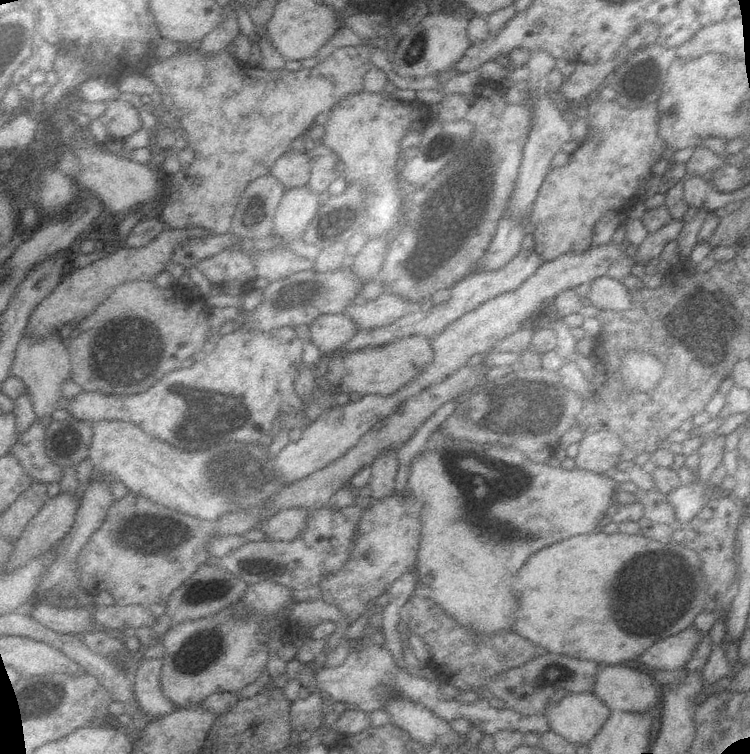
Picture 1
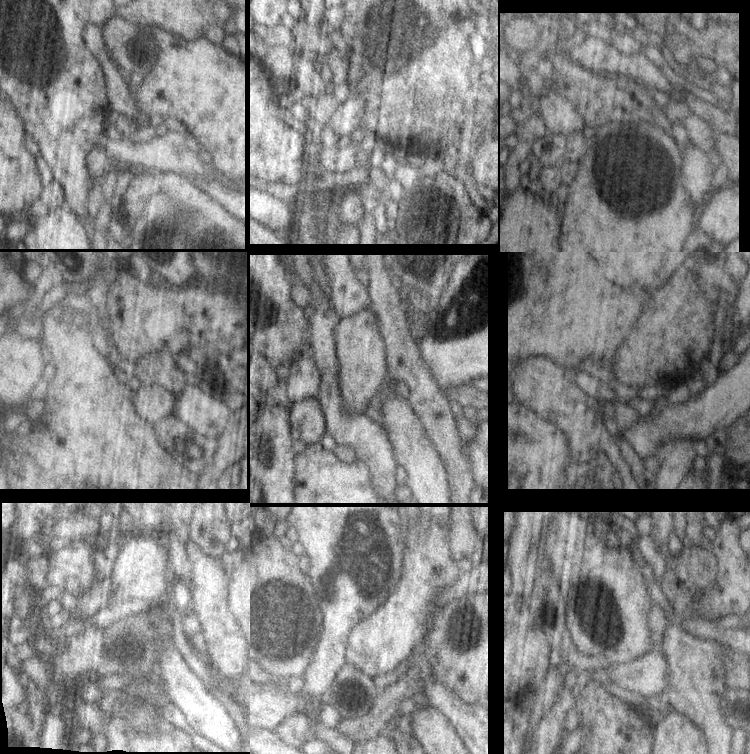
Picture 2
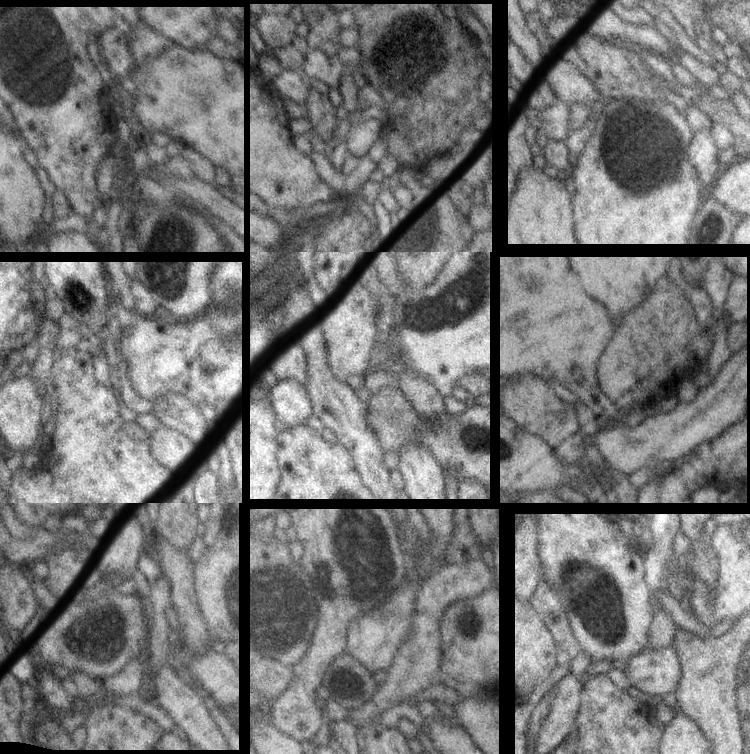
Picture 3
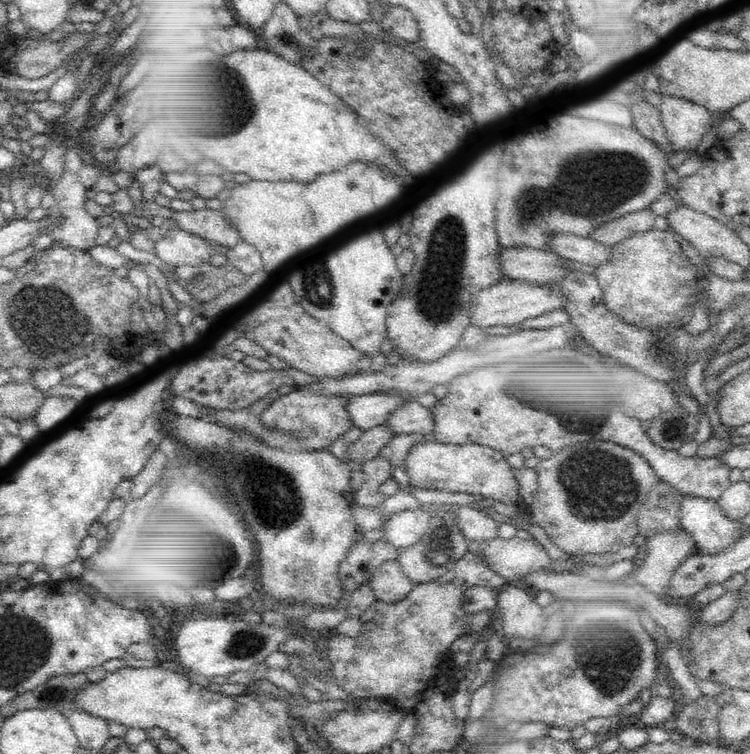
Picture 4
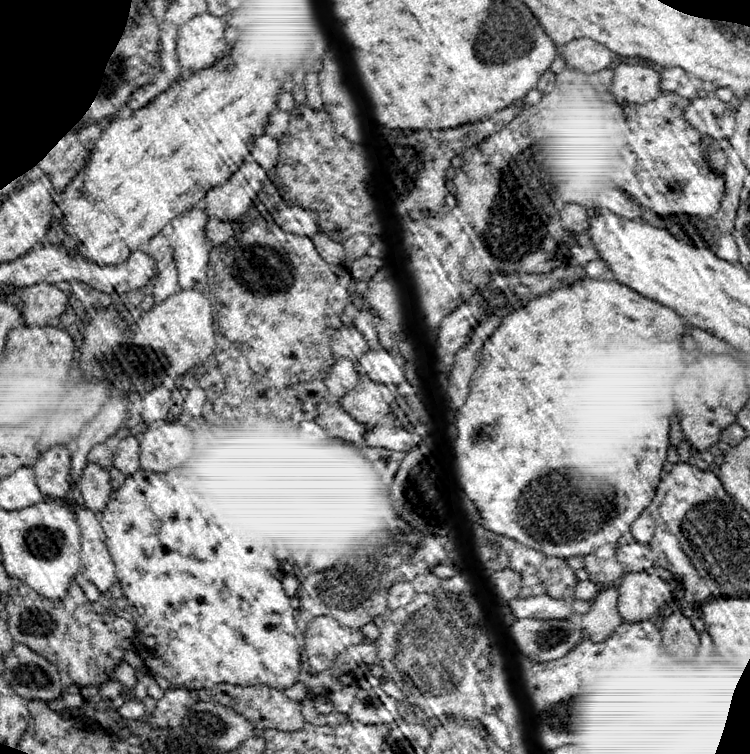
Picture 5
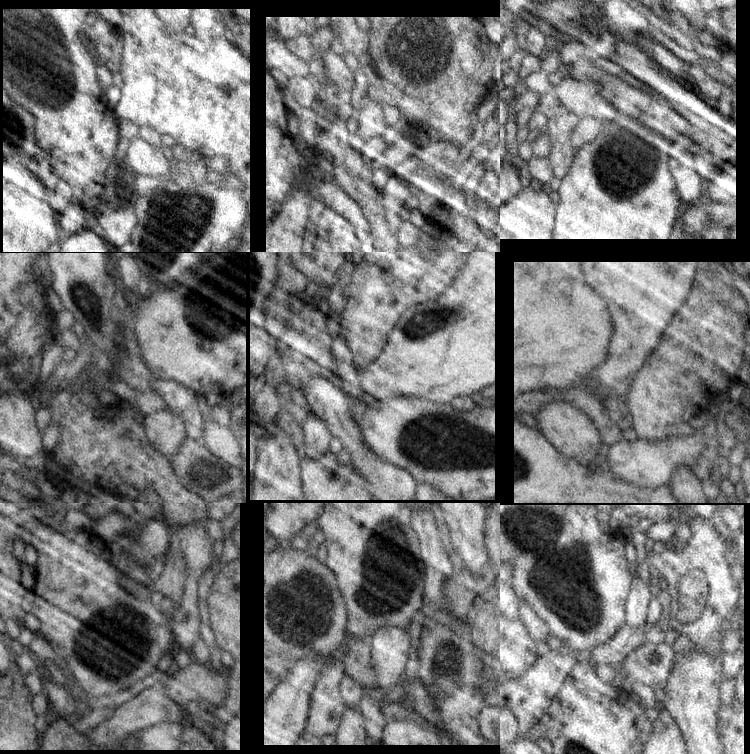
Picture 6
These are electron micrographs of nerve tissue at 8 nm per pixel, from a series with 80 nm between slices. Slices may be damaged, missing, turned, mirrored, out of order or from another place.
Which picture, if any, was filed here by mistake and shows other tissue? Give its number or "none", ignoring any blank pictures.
5

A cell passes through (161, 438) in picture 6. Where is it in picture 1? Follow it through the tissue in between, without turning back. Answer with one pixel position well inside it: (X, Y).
(292, 170)

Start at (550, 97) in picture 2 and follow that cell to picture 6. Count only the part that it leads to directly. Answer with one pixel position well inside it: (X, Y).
(581, 97)

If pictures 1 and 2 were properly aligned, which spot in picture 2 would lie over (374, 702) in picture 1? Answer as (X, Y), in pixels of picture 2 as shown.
(698, 437)

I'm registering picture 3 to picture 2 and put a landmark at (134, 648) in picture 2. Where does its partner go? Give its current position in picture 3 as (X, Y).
(108, 635)

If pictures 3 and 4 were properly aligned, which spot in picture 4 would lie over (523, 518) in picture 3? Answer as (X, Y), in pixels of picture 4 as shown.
(516, 230)

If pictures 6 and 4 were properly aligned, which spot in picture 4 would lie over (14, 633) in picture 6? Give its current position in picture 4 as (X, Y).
(585, 753)

